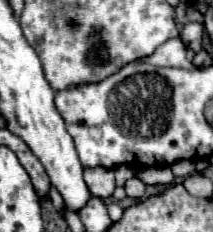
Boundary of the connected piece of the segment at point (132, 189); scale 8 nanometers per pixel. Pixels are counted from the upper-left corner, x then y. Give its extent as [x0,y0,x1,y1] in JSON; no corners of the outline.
[124,178,146,198]

